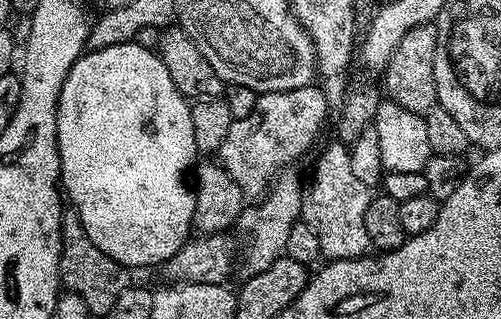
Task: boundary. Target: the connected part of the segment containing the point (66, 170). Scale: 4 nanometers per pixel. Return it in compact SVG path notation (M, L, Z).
M132 42L108 48L96 48L80 56L79 61L69 70L69 78L65 78L65 86L61 90L57 134L59 135L59 174L63 179L62 191L68 201L71 199L76 204L72 205L77 209L79 220L85 226L85 234L93 238L93 246L97 246L97 250L105 250L109 258L113 258L124 268L136 270L135 268L147 268L150 264L161 266L169 258L173 258L177 250L183 248L192 235L195 219L195 193L189 183L189 173L196 163L197 149L193 138L191 104L187 97L182 96L177 90L173 78L169 78L169 70L165 70L163 60L158 54Z

